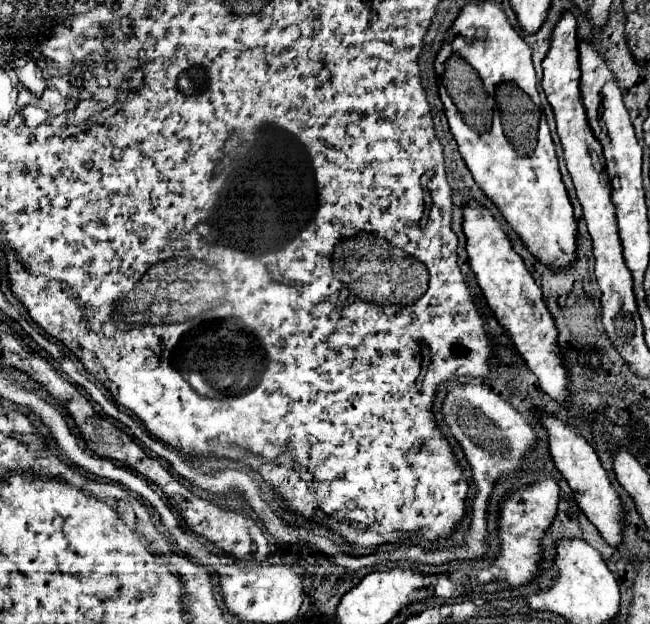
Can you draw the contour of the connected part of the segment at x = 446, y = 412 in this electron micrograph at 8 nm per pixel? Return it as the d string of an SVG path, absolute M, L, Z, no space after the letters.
M459 384L453 386L445 400L443 400L443 422L449 428L449 434L459 442L463 448L465 460L473 472L473 482L477 486L477 494L473 500L471 510L471 524L465 532L465 544L461 546L443 546L437 550L421 550L421 546L399 546L393 550L395 560L409 560L409 562L425 562L425 564L443 564L451 560L467 560L467 558L479 558L485 552L485 510L487 500L493 488L493 482L503 474L513 474L519 470L521 458L527 454L527 450L535 444L535 432L527 424L527 420L503 398L493 394L485 386L477 384Z

